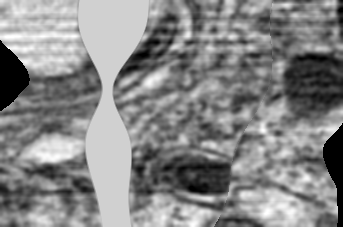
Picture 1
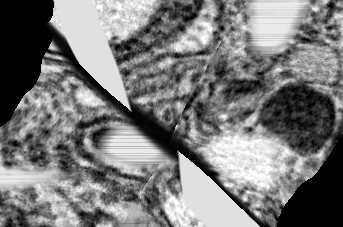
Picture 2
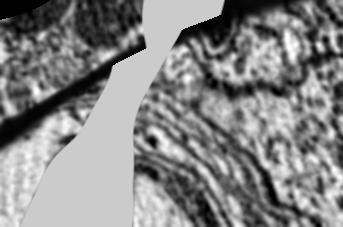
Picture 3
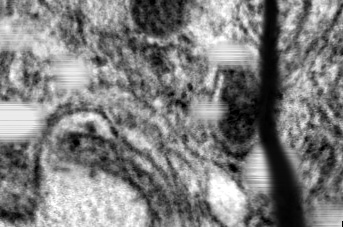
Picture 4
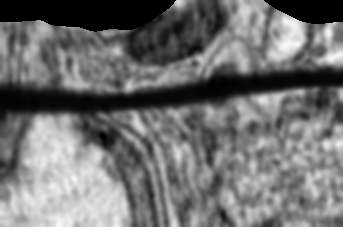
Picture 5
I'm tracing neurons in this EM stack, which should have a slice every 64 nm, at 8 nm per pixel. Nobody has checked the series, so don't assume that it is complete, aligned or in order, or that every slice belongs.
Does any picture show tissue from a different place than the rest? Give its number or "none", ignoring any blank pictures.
none

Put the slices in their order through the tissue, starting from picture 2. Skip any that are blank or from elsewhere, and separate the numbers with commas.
2, 4, 1, 5, 3

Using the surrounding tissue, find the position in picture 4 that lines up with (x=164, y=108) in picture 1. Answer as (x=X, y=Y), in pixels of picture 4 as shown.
(x=172, y=128)

